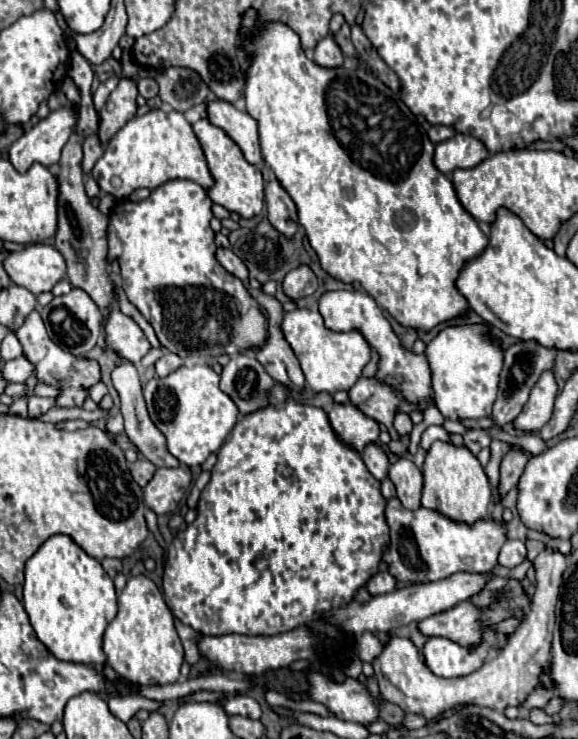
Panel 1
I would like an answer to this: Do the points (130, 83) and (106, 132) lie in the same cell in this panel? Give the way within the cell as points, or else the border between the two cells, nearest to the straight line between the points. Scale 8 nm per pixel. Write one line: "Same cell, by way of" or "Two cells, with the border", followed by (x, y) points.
Same cell, by way of (117, 100), (116, 114)

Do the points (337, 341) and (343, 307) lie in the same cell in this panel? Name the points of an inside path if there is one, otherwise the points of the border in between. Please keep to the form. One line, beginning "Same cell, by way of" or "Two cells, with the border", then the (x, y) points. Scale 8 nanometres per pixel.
Two cells, with the border (316, 309), (321, 314), (324, 324), (334, 332), (360, 330), (374, 352)

